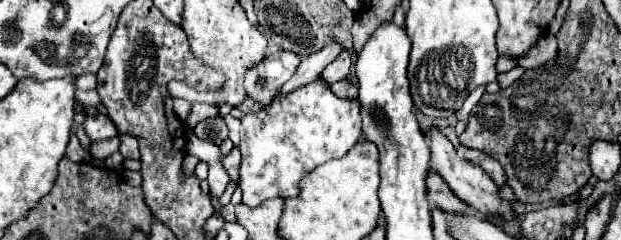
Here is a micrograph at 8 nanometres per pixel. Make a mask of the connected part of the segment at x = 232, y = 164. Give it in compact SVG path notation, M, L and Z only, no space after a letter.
M233 147L233 151L229 153L229 155L225 155L225 159L223 159L223 167L229 171L229 175L231 175L231 179L235 179L237 181L237 175L239 175L239 149L237 147Z

